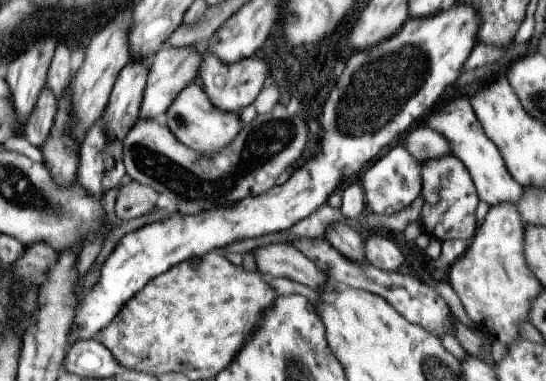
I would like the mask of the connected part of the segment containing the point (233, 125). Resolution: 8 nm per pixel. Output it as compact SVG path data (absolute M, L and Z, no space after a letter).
M194 82L178 92L161 121L181 144L207 156L226 147L236 137L242 125L239 113L227 112L212 105L204 90Z

